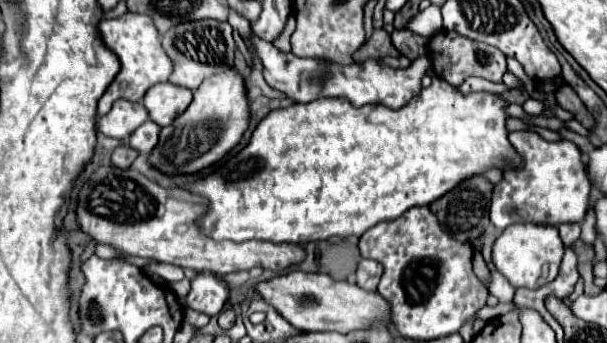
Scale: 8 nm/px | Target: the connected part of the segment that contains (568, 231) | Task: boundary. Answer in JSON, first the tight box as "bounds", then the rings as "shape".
{"bounds":[557,223,581,247],"shape":[[[563,223],[563,225],[559,225],[557,229],[559,229],[561,241],[563,241],[565,247],[571,247],[571,245],[579,239],[579,233],[581,233],[579,223]]]}

